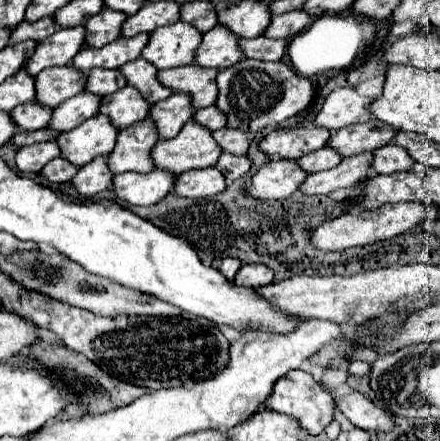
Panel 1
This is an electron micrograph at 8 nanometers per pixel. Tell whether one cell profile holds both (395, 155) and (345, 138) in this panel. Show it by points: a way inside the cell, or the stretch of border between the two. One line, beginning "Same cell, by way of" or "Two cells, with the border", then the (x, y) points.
Two cells, with the border (373, 152), (376, 149), (379, 149), (380, 147), (385, 147), (386, 145), (389, 145), (391, 142), (393, 142)

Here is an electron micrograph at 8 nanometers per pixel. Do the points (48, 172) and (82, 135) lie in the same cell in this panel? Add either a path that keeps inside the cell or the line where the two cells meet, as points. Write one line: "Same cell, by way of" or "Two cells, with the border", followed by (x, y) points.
Two cells, with the border (60, 156), (64, 157), (64, 159), (68, 159), (70, 163), (78, 165), (78, 167), (81, 168)

